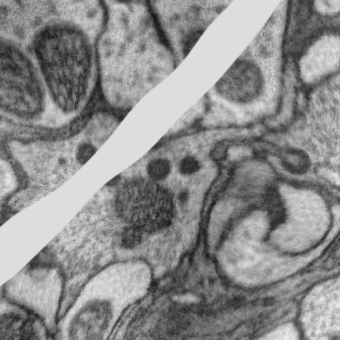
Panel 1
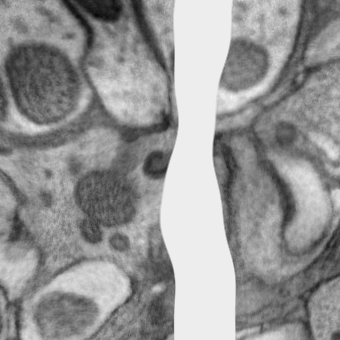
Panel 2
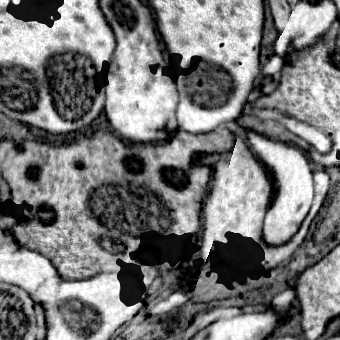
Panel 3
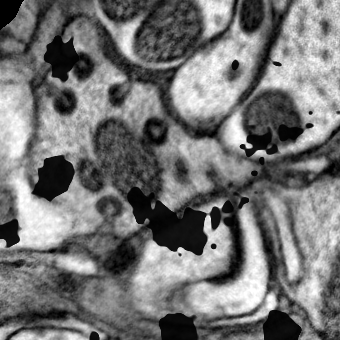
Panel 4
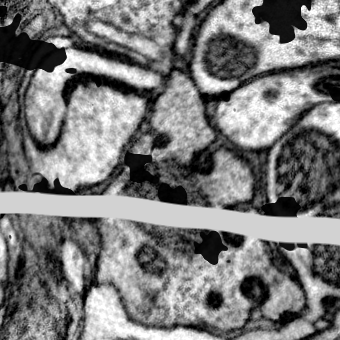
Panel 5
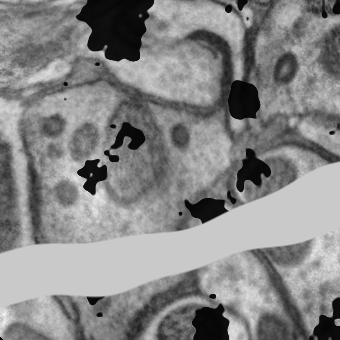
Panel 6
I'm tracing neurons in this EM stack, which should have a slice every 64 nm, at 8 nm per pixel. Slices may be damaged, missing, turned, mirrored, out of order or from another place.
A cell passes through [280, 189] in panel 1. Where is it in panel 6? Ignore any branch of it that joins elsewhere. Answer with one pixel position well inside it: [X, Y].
[167, 17]

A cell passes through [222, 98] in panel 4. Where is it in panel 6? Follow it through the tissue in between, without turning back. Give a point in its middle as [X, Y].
[232, 274]

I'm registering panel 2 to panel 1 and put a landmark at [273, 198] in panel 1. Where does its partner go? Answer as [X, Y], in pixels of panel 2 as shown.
[276, 186]

